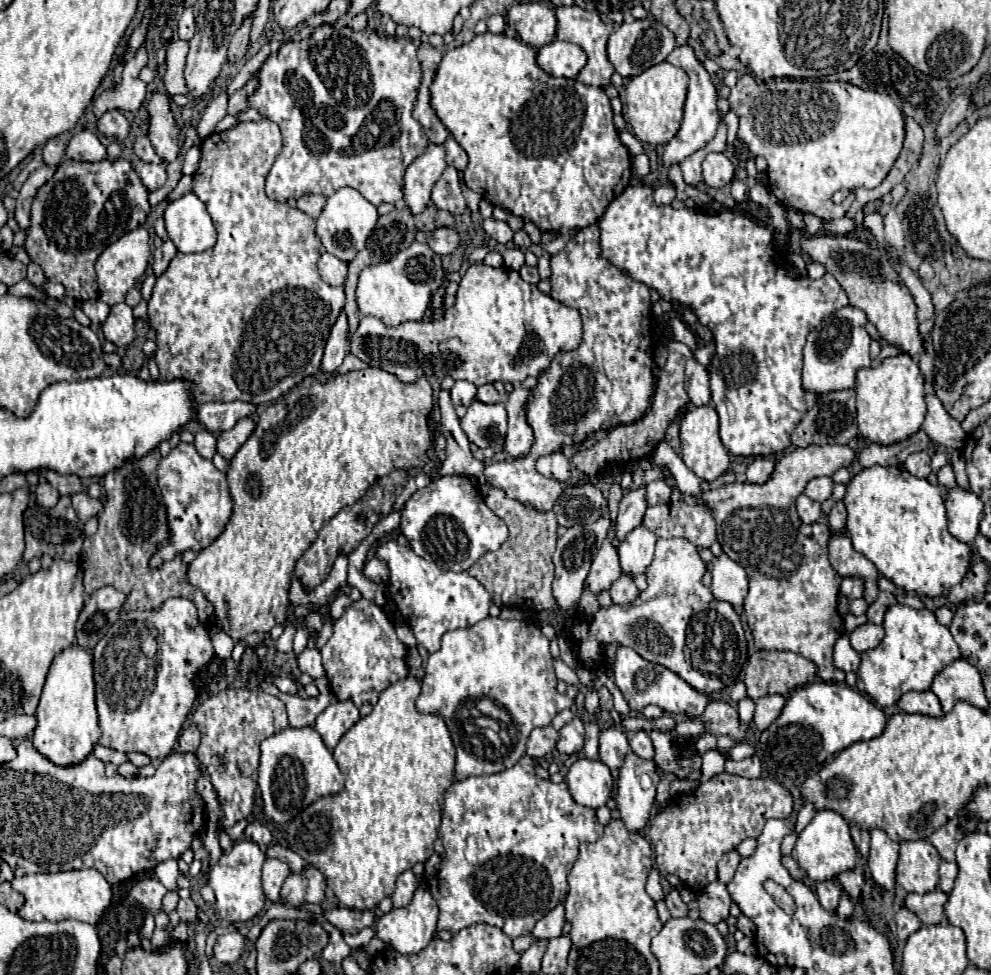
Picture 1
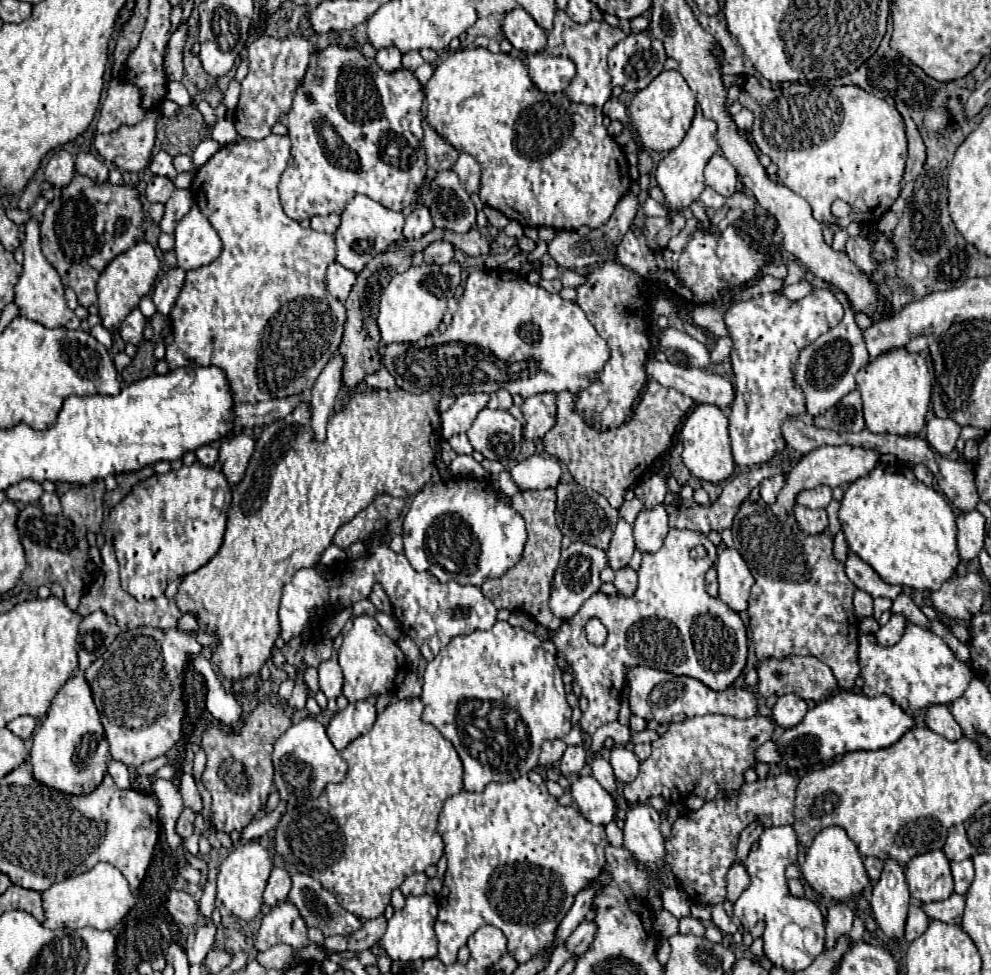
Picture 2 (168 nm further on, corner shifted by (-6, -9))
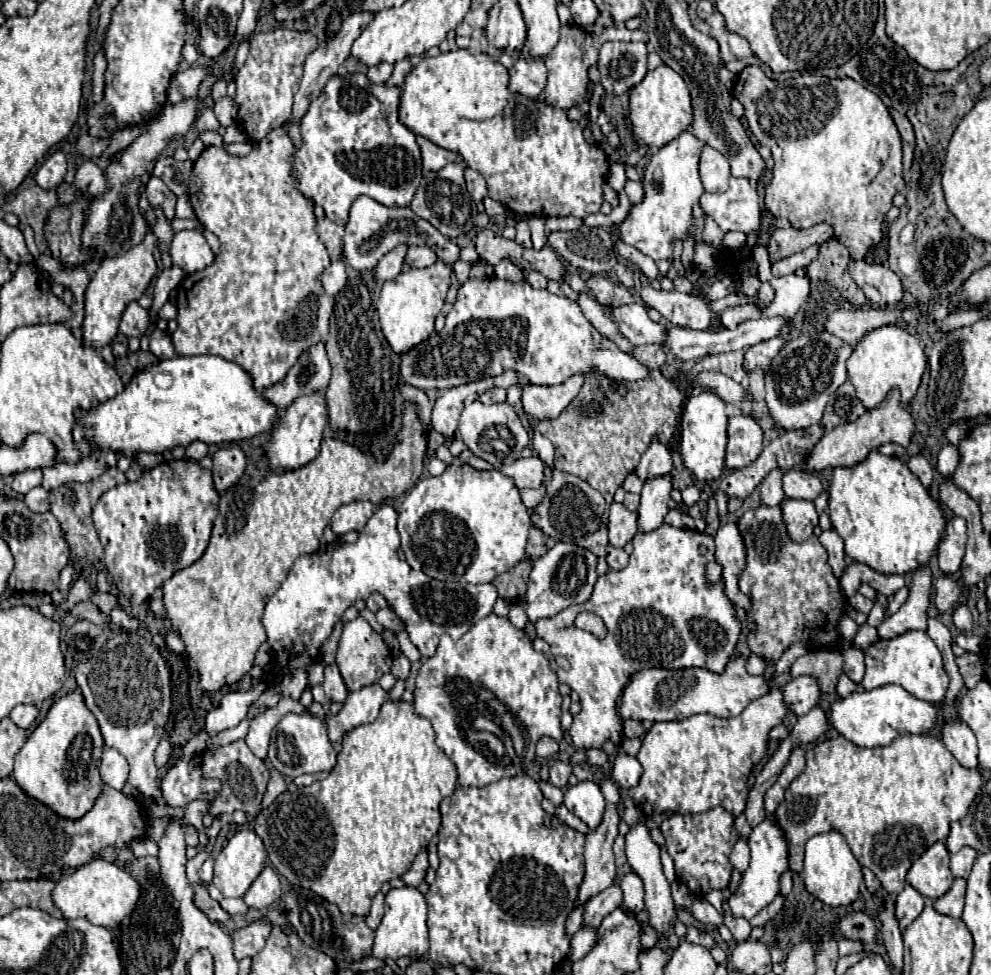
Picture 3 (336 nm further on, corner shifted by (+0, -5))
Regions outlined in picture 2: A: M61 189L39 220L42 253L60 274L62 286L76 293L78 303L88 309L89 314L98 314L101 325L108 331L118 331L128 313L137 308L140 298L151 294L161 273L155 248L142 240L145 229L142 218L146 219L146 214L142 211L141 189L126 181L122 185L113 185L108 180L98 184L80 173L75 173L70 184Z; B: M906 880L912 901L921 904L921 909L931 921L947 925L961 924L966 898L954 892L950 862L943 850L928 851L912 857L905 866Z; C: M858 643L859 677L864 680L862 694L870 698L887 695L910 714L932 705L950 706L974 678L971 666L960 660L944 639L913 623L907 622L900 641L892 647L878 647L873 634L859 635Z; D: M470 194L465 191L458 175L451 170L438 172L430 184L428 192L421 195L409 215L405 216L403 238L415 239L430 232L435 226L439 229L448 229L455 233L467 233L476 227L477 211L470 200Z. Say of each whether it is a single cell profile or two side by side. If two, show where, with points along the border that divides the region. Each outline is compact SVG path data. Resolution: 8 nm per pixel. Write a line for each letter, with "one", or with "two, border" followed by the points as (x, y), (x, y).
A: two, border (141, 239), (118, 254), (101, 271), (96, 284), (97, 313)
B: two, border (953, 892), (942, 900), (921, 904)
C: one
D: two, border (417, 202), (424, 204), (428, 208), (431, 221), (435, 225)

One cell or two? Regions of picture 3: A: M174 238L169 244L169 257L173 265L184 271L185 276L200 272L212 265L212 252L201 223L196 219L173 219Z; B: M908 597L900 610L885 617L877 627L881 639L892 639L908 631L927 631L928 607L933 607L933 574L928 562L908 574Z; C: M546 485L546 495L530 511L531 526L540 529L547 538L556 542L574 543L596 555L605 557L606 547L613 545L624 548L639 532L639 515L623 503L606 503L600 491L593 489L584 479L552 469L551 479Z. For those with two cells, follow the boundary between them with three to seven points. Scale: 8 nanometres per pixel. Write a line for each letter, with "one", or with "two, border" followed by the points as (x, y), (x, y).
A: two, border (175, 232), (183, 229), (194, 229), (202, 233)
B: one
C: two, border (609, 504), (607, 522), (609, 544)

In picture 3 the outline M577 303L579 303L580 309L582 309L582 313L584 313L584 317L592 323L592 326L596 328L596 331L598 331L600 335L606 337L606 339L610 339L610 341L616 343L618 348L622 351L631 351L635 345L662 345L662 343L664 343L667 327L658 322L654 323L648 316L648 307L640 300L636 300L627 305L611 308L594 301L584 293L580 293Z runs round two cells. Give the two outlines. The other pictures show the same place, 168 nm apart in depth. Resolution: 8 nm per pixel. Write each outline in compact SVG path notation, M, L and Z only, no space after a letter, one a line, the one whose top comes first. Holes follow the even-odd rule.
M584 293L579 294L577 303L579 303L584 317L592 323L592 326L596 328L596 331L598 331L600 335L616 343L622 351L628 352L633 349L632 343L622 335L619 325L614 322L613 308L594 301Z
M640 300L613 308L613 319L622 335L635 345L664 343L667 327L652 321Z

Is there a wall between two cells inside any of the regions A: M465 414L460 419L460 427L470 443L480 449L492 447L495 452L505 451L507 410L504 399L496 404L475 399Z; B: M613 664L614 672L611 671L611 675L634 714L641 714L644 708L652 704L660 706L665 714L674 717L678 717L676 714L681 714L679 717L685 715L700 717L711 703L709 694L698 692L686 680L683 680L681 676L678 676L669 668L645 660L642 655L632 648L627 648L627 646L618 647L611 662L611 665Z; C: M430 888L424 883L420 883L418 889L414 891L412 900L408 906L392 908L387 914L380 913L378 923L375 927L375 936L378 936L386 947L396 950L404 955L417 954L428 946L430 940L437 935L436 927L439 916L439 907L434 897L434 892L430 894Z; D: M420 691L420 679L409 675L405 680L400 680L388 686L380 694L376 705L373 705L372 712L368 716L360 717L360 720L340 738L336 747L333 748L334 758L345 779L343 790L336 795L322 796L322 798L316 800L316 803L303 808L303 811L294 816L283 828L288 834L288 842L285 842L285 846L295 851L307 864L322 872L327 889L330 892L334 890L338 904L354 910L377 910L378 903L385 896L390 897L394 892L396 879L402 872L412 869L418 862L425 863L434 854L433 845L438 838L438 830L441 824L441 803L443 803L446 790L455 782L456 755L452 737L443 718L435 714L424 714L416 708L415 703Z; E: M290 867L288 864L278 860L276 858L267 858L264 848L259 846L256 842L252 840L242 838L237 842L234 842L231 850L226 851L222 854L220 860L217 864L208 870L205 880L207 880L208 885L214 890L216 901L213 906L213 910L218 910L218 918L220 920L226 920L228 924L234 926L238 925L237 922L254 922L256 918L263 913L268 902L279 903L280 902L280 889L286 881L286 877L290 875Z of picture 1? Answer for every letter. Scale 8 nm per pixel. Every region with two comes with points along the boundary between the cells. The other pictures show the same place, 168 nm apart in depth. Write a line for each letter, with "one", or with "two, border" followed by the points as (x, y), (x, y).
A: one
B: one
C: one
D: one
E: two, border (267, 858), (261, 868), (260, 883), (263, 894), (268, 901)

